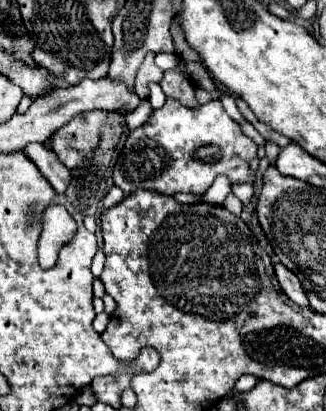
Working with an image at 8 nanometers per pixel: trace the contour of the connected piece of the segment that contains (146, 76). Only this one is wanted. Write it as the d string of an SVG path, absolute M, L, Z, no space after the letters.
M149 52L149 56L145 56L145 60L143 60L143 64L139 66L137 76L135 76L135 92L137 92L141 98L147 98L147 96L149 96L147 84L149 84L149 82L161 82L161 76L163 76L163 70L155 66L153 56L155 56L153 52Z

